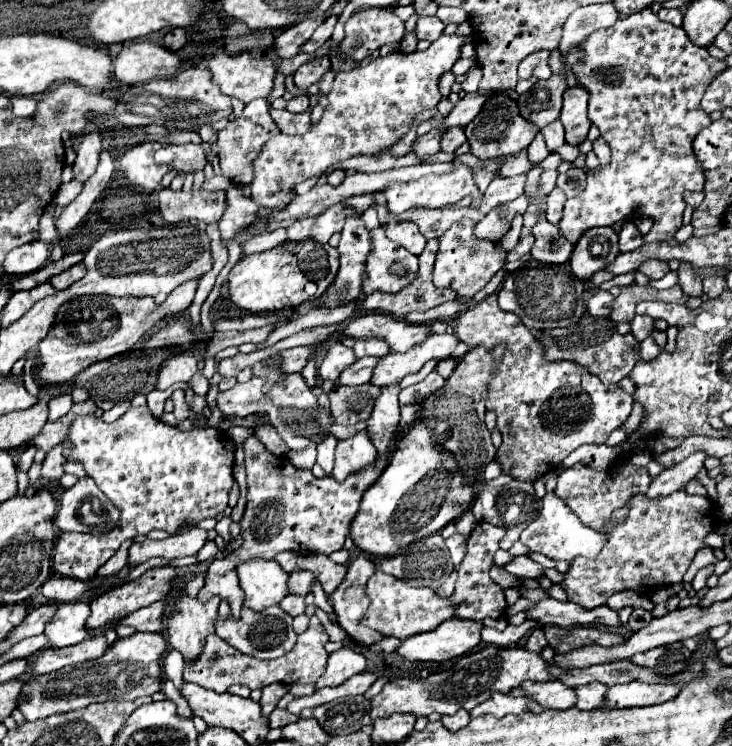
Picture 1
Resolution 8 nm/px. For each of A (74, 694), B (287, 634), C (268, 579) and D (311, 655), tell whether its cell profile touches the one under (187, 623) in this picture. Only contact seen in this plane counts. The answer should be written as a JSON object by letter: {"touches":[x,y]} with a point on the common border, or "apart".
{"A":{"touches":[166,640]},"B":{"touches":[214,624]},"C":"apart","D":{"touches":[202,649]}}

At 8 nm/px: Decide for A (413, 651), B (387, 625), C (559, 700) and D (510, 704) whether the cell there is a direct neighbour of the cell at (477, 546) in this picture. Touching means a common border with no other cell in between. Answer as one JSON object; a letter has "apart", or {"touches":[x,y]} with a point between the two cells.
{"A":{"touches":[467,619]},"B":{"touches":[453,605]},"C":"apart","D":"apart"}

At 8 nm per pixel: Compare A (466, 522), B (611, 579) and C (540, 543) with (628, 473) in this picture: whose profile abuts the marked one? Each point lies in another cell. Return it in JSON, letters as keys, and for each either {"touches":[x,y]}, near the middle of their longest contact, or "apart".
{"A":"apart","B":{"touches":[622,508]},"C":{"touches":[576,515]}}

